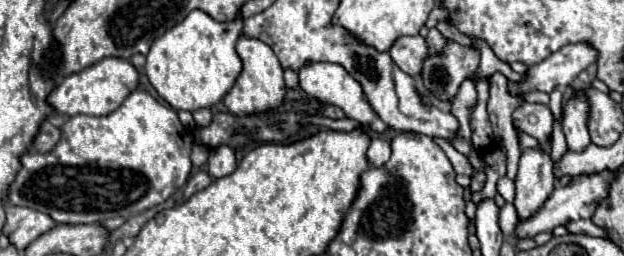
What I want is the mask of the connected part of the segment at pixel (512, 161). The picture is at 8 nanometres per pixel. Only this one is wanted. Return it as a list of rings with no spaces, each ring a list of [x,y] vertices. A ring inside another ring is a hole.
[[[496,72],[490,78],[490,100],[488,100],[488,114],[494,128],[494,138],[502,142],[506,148],[506,176],[510,180],[518,174],[518,160],[520,160],[520,146],[518,146],[518,132],[512,124],[512,112],[520,106],[520,98],[510,94],[508,80],[504,74]]]

